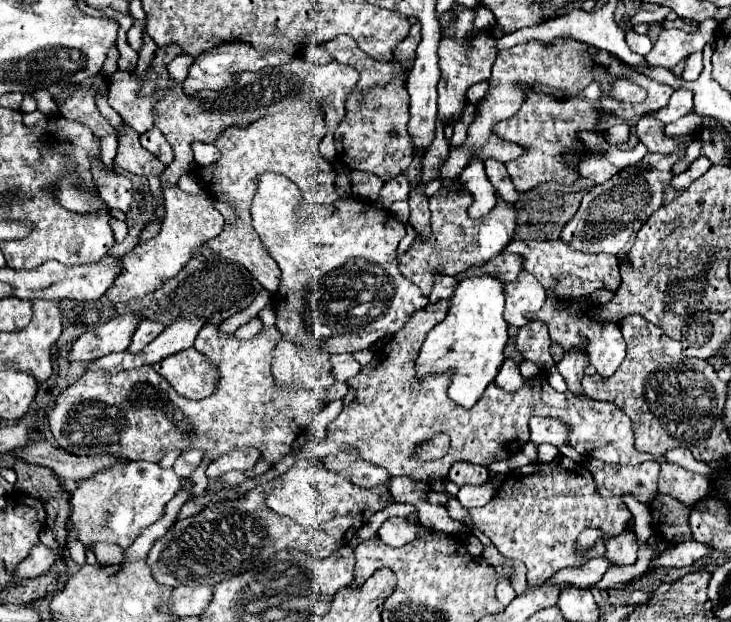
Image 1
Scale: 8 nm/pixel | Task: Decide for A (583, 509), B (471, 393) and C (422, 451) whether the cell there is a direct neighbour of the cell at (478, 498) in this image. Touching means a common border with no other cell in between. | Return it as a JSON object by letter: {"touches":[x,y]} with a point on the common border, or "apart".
{"A":{"touches":[487,503]},"B":"apart","C":"apart"}

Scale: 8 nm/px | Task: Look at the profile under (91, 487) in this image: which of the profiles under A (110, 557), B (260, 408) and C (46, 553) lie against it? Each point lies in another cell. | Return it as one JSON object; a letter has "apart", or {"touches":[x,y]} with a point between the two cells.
{"A":{"touches":[109,542]},"B":{"touches":[143,460]},"C":"apart"}

